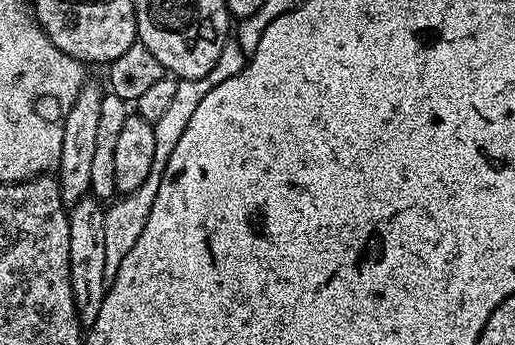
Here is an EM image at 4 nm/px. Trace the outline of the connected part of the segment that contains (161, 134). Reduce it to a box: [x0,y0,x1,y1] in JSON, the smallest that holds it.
[103,37,247,284]

